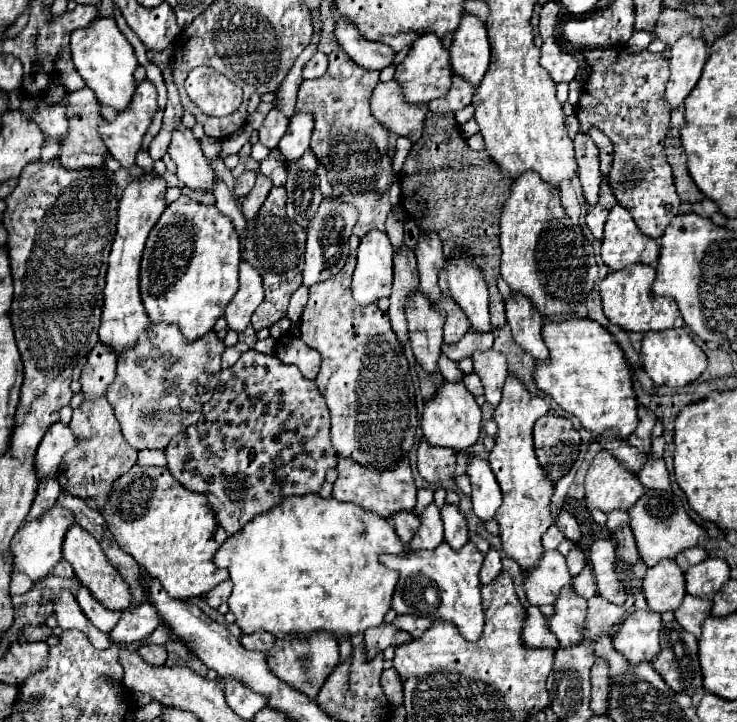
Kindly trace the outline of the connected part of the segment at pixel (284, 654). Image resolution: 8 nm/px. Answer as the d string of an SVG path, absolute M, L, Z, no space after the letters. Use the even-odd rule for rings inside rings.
M316 633L308 641L282 639L282 641L276 641L274 649L266 655L266 661L268 661L268 667L284 683L290 683L294 689L298 689L298 691L306 693L308 697L316 699L324 681L328 679L328 675L340 663L340 659L338 659L338 639L334 635L324 635L324 633Z

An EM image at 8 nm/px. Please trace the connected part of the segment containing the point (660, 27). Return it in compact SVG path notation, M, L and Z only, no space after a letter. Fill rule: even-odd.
M666 7L656 23L656 31L654 35L664 41L668 47L670 43L676 43L676 39L680 39L680 35L692 35L692 37L700 37L702 35L702 25L700 25L700 17L682 11L682 9L670 9Z

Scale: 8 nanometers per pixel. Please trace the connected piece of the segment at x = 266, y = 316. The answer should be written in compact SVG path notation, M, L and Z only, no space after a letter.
M272 187L268 199L264 201L260 213L256 219L248 221L246 239L244 239L244 259L256 267L256 271L262 275L266 297L258 305L258 309L252 315L252 325L256 331L262 327L270 327L278 319L286 315L288 301L292 293L302 285L302 267L304 267L304 245L306 245L306 233L304 229L286 217L286 189L284 187Z

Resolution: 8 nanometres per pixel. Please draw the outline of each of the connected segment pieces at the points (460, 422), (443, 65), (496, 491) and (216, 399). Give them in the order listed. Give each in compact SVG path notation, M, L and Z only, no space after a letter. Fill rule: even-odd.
M444 383L432 401L426 403L422 415L422 433L424 439L434 447L450 447L454 451L470 449L482 431L482 411L474 399L474 395L464 389L464 383Z
M428 33L428 35L420 35L420 39L416 39L416 43L412 45L406 59L396 65L394 79L398 81L398 85L402 89L402 95L408 103L426 105L432 99L444 97L448 93L450 75L452 75L452 67L450 67L448 51L442 47L442 41L436 35Z
M470 459L468 475L472 483L472 509L478 519L484 523L496 519L496 513L502 503L502 491L500 485L484 459Z
M248 349L234 367L222 369L212 399L204 405L200 423L187 427L166 447L168 471L186 489L208 493L208 503L226 535L238 533L256 515L276 507L292 495L318 493L330 469L336 469L338 455L330 443L330 415L316 383L304 379L298 367L280 363L274 355Z

